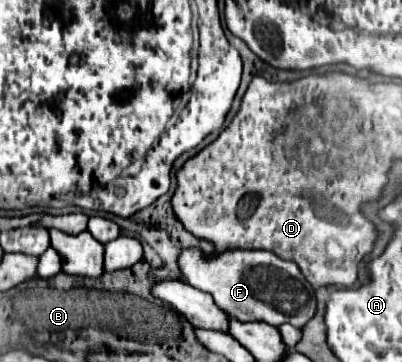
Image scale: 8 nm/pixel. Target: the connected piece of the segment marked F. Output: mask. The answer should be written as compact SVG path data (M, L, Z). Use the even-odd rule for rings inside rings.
M184 249L178 263L186 283L210 293L216 305L238 321L264 321L274 327L290 323L302 329L316 315L312 285L292 261L284 261L270 251L236 249L204 259L200 249Z

